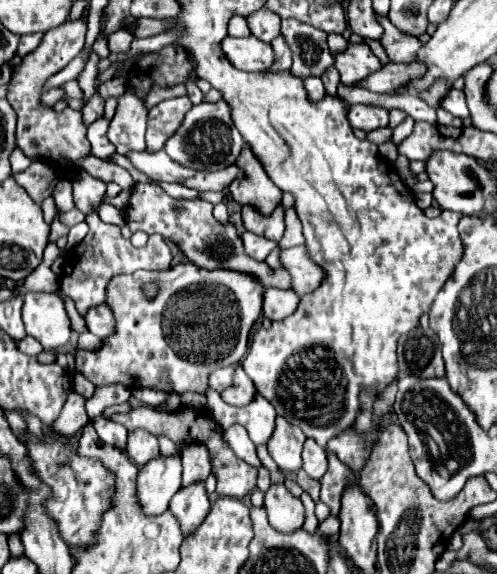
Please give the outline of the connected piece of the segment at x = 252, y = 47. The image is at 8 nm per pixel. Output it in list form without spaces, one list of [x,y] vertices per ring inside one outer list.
[[[226,36],[220,42],[220,50],[230,60],[230,64],[244,72],[264,72],[268,64],[272,64],[272,46],[256,40],[254,36],[248,38],[232,38]]]

